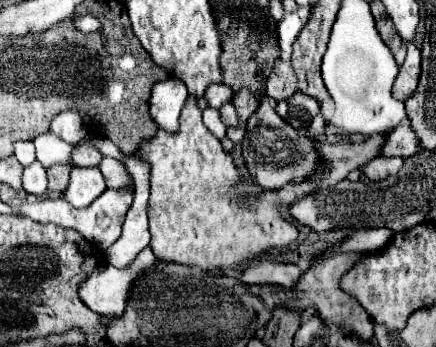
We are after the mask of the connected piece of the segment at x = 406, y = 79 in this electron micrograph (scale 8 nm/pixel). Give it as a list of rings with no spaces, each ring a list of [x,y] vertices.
[[[408,43],[408,55],[394,81],[392,95],[398,101],[404,101],[408,95],[414,93],[414,89],[418,85],[418,77],[420,77],[420,49],[414,43]]]

